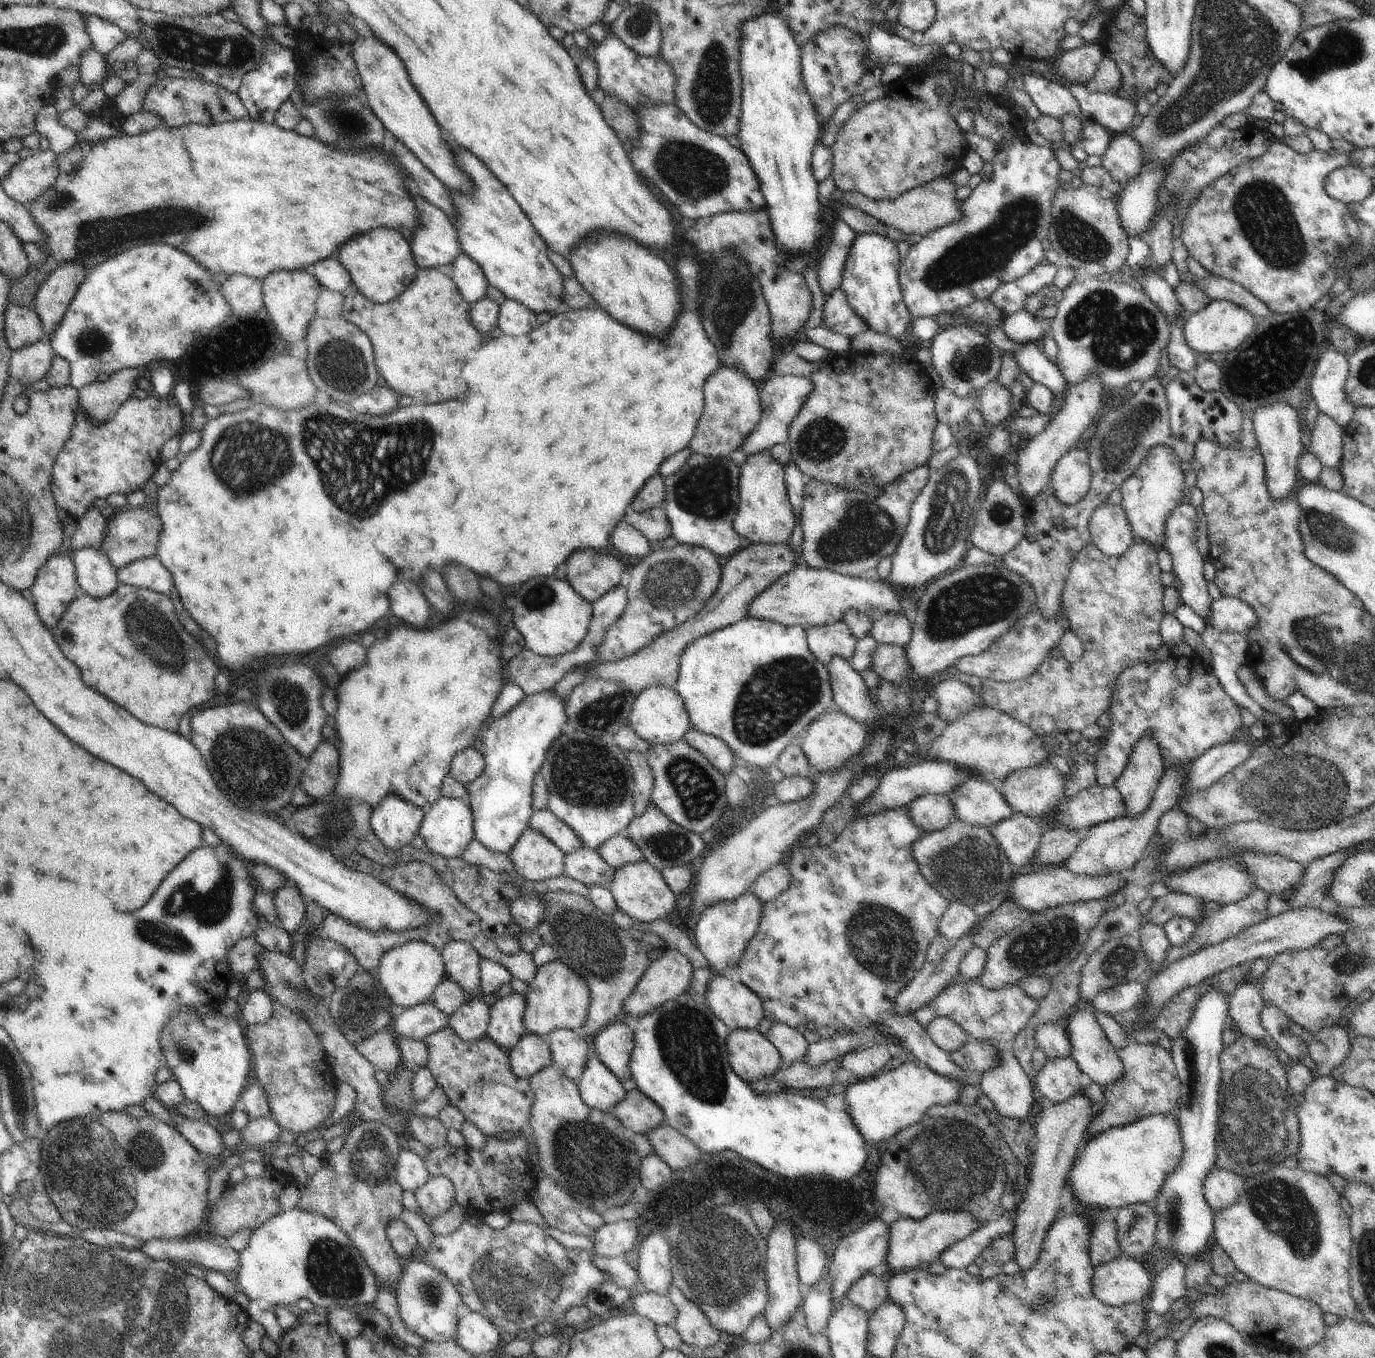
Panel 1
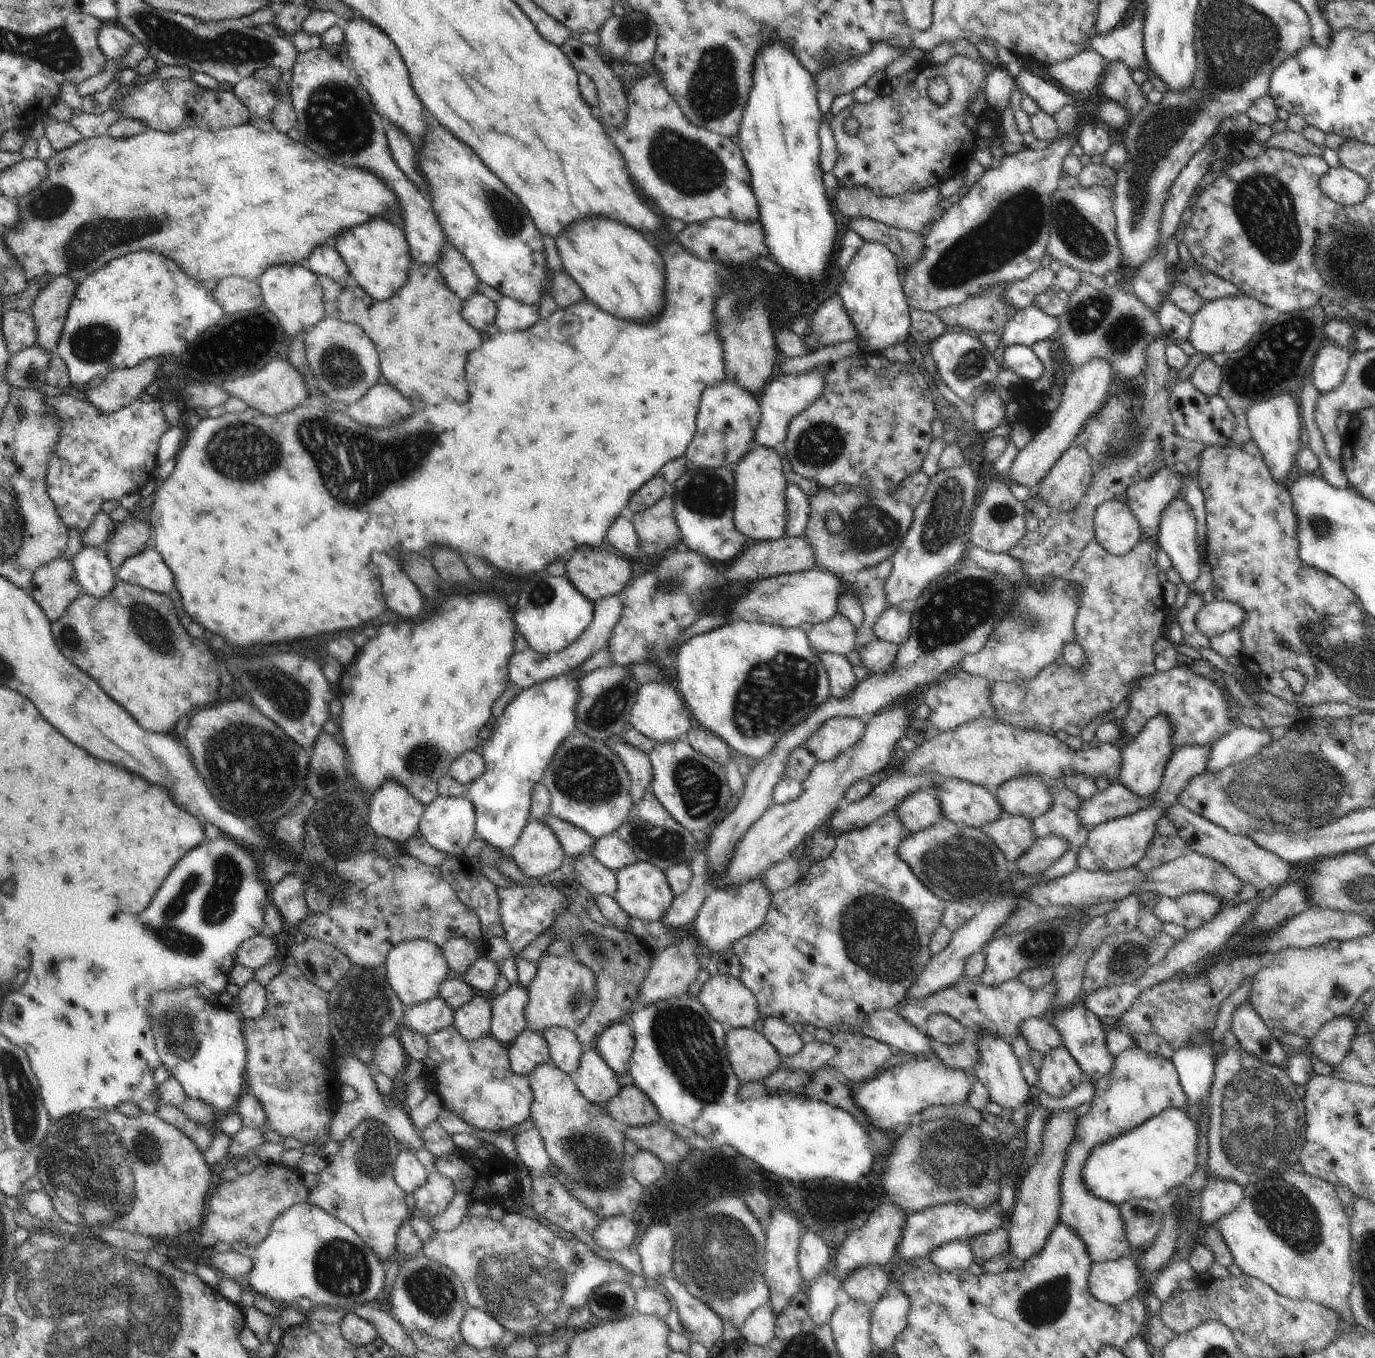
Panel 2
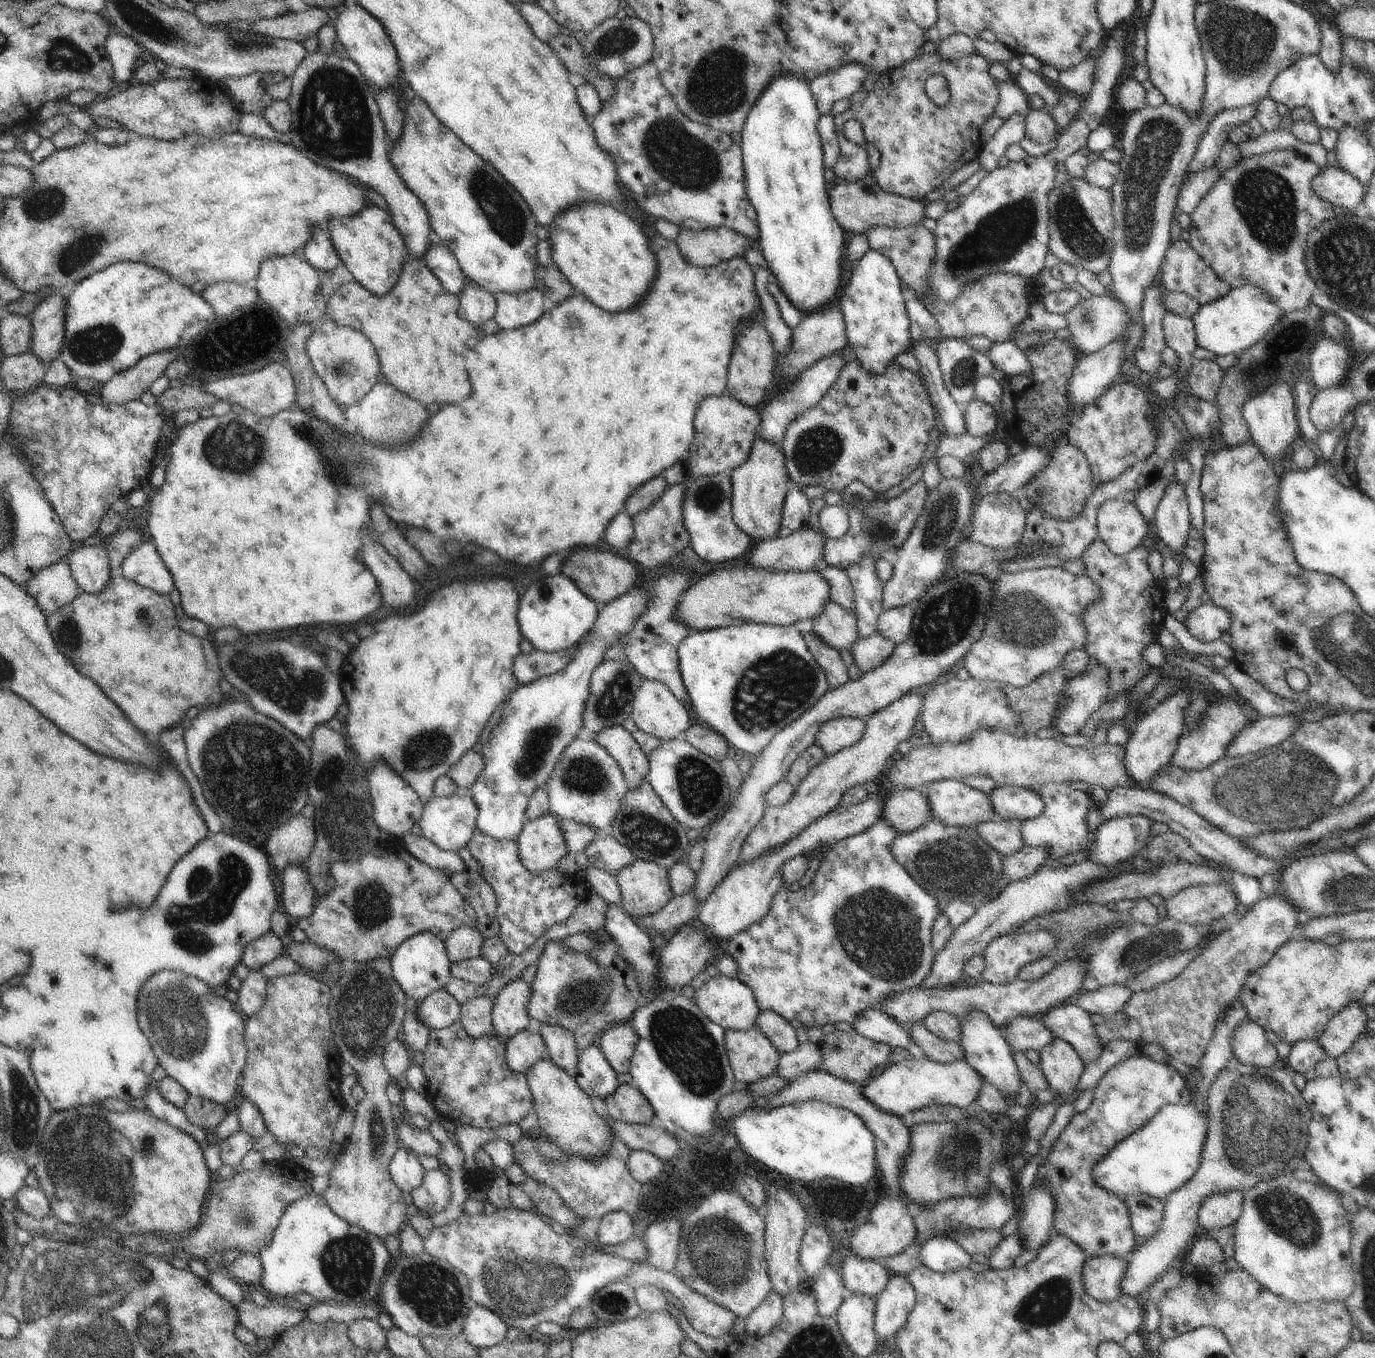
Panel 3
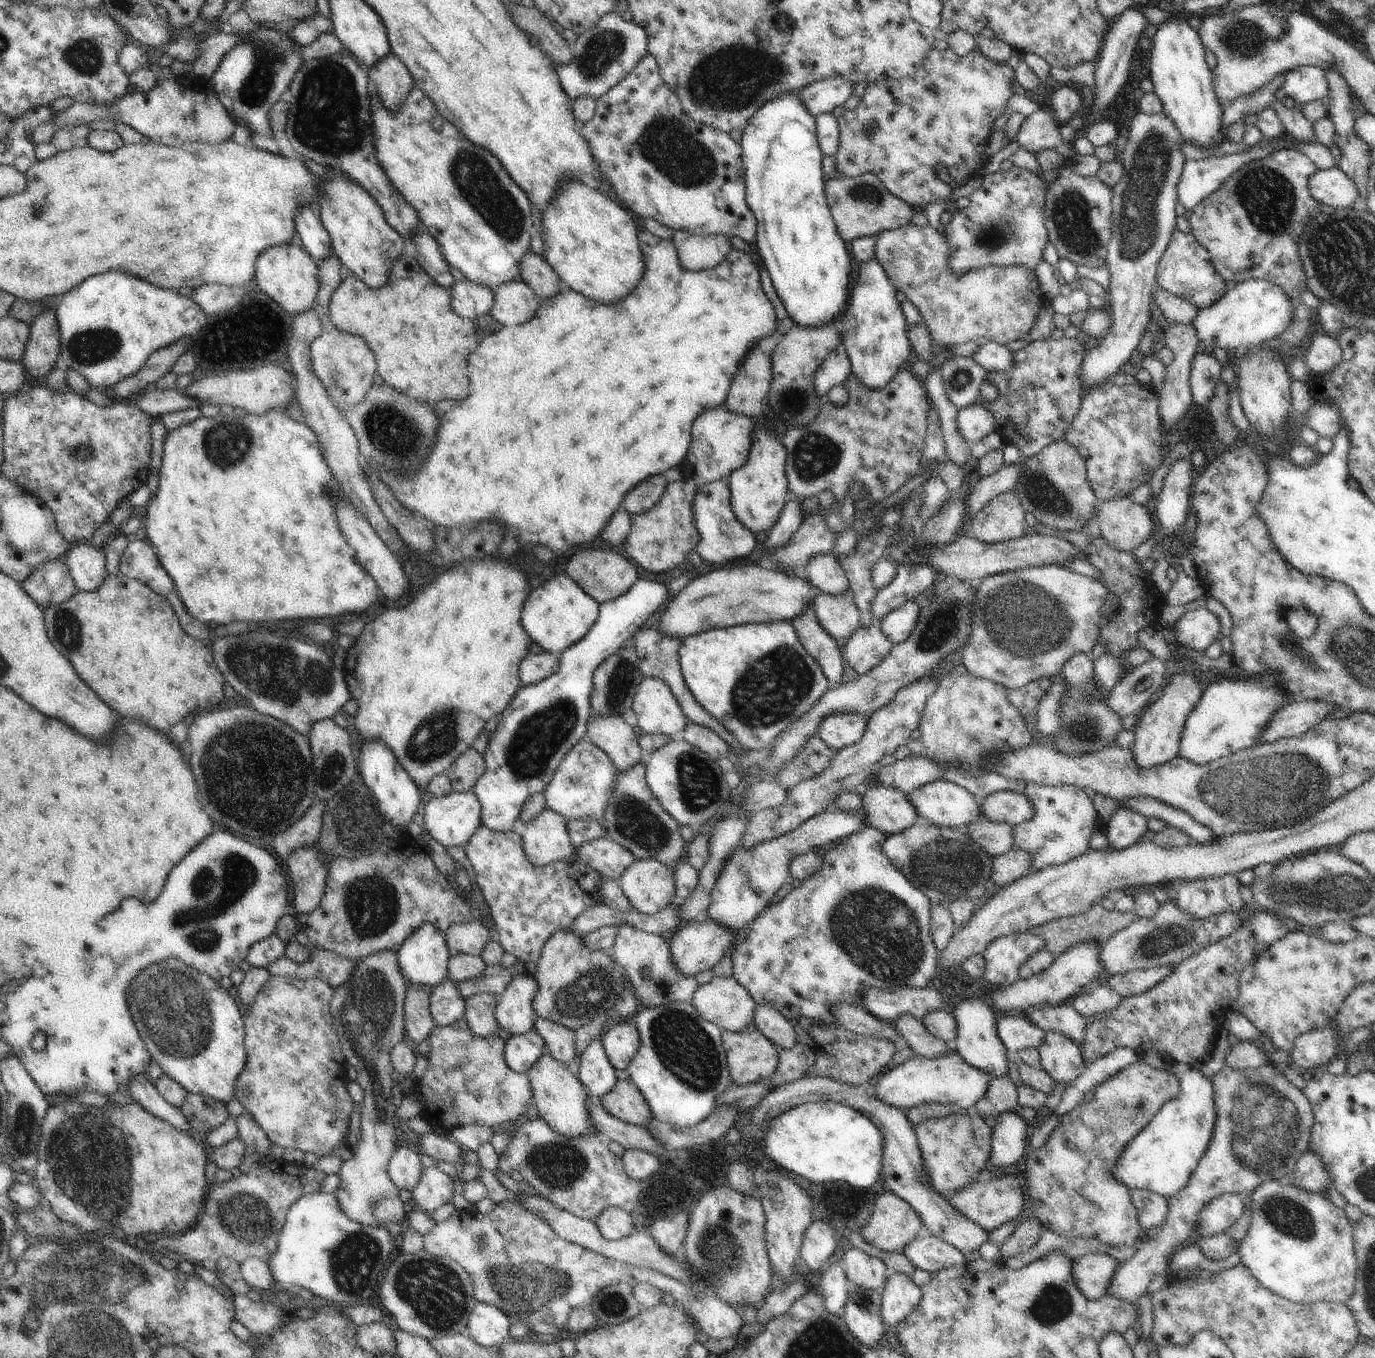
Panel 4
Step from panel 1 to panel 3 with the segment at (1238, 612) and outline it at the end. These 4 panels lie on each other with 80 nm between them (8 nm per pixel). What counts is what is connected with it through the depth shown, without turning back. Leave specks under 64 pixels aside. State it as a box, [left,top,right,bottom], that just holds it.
[1184,604,1232,642]

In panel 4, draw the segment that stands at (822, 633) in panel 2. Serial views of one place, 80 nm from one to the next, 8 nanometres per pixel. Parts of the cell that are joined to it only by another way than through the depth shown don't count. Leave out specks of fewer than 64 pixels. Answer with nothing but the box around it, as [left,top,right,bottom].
[814,589,860,645]

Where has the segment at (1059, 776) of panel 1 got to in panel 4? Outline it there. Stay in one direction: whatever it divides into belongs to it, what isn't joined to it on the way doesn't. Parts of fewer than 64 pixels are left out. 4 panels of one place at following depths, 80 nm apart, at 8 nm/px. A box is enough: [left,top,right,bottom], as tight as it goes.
[980,788,1036,825]

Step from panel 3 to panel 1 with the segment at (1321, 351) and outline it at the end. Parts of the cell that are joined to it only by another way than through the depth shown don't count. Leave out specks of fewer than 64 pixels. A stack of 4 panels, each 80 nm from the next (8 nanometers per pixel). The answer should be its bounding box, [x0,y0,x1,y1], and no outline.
[1309,348,1356,431]

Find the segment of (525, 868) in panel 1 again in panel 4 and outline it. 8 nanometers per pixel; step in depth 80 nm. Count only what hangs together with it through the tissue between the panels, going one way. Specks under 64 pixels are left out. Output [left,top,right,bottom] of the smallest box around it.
[522,808,578,867]

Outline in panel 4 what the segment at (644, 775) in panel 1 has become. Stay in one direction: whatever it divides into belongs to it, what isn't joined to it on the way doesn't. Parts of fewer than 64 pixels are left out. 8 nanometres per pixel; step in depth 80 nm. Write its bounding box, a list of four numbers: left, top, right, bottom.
[587,716,642,772]

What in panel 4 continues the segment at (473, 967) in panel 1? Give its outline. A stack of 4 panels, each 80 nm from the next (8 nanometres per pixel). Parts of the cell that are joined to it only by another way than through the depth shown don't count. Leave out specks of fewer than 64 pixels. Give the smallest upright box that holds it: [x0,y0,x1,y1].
[447,909,491,957]

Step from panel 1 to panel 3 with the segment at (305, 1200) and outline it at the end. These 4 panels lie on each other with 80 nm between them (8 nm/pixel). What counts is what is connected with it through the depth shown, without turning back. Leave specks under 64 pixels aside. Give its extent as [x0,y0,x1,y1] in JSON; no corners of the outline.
[320,958,407,1240]

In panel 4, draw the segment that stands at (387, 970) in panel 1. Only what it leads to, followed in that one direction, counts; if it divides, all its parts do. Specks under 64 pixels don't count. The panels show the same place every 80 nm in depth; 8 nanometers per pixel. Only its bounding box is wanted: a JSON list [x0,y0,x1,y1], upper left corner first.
[396,924,450,988]

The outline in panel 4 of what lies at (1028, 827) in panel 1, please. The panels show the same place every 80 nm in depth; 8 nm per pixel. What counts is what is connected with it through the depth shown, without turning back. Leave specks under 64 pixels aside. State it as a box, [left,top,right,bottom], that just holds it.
[964,819,1014,857]

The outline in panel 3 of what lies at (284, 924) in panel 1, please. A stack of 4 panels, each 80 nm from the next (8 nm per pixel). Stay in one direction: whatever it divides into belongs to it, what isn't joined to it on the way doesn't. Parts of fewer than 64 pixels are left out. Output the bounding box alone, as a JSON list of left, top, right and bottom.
[278,863,316,923]

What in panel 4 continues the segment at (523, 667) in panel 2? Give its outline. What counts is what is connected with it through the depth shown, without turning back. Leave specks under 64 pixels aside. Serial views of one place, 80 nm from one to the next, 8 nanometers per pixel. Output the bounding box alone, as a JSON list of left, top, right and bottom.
[518,652,560,688]

